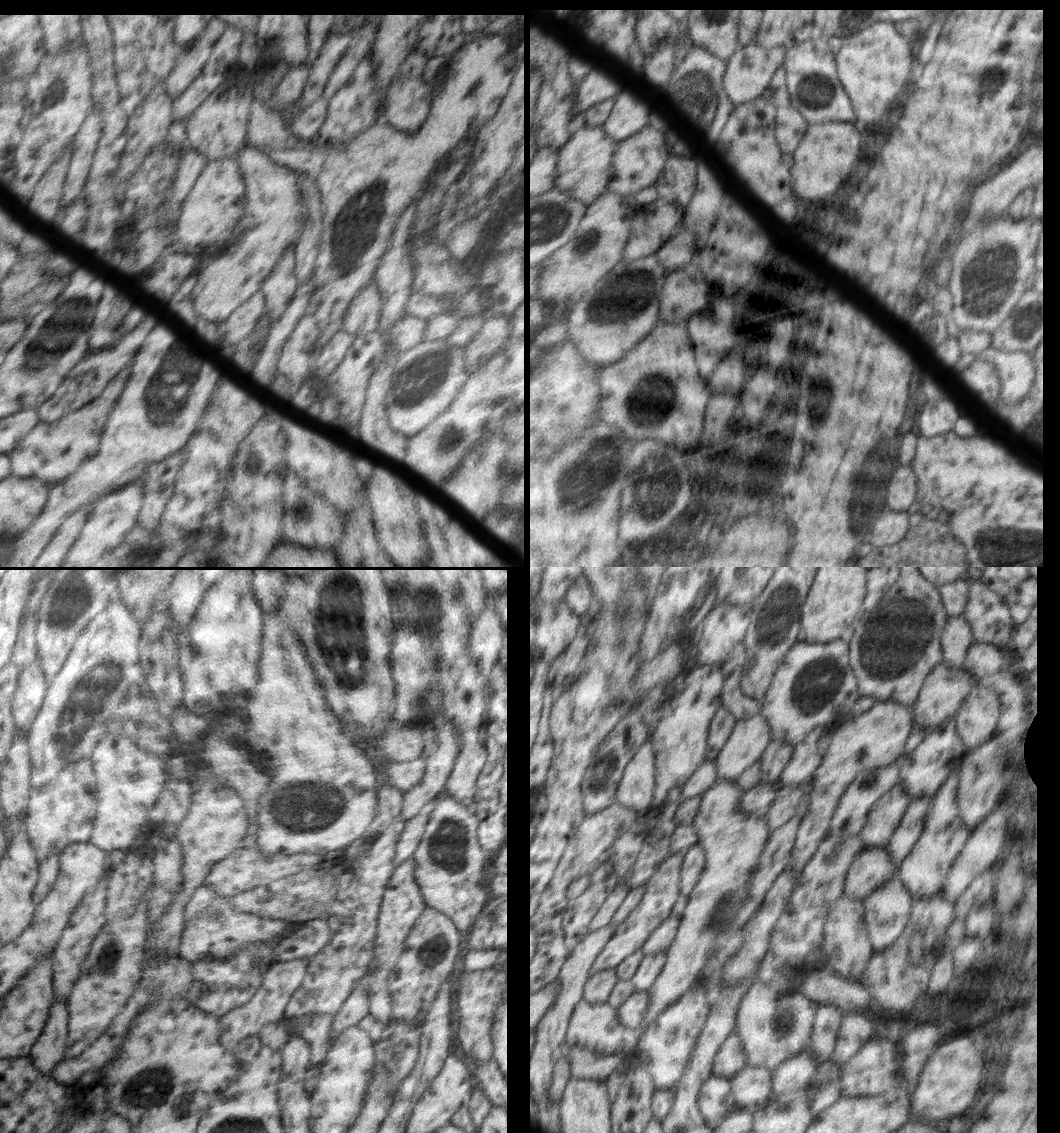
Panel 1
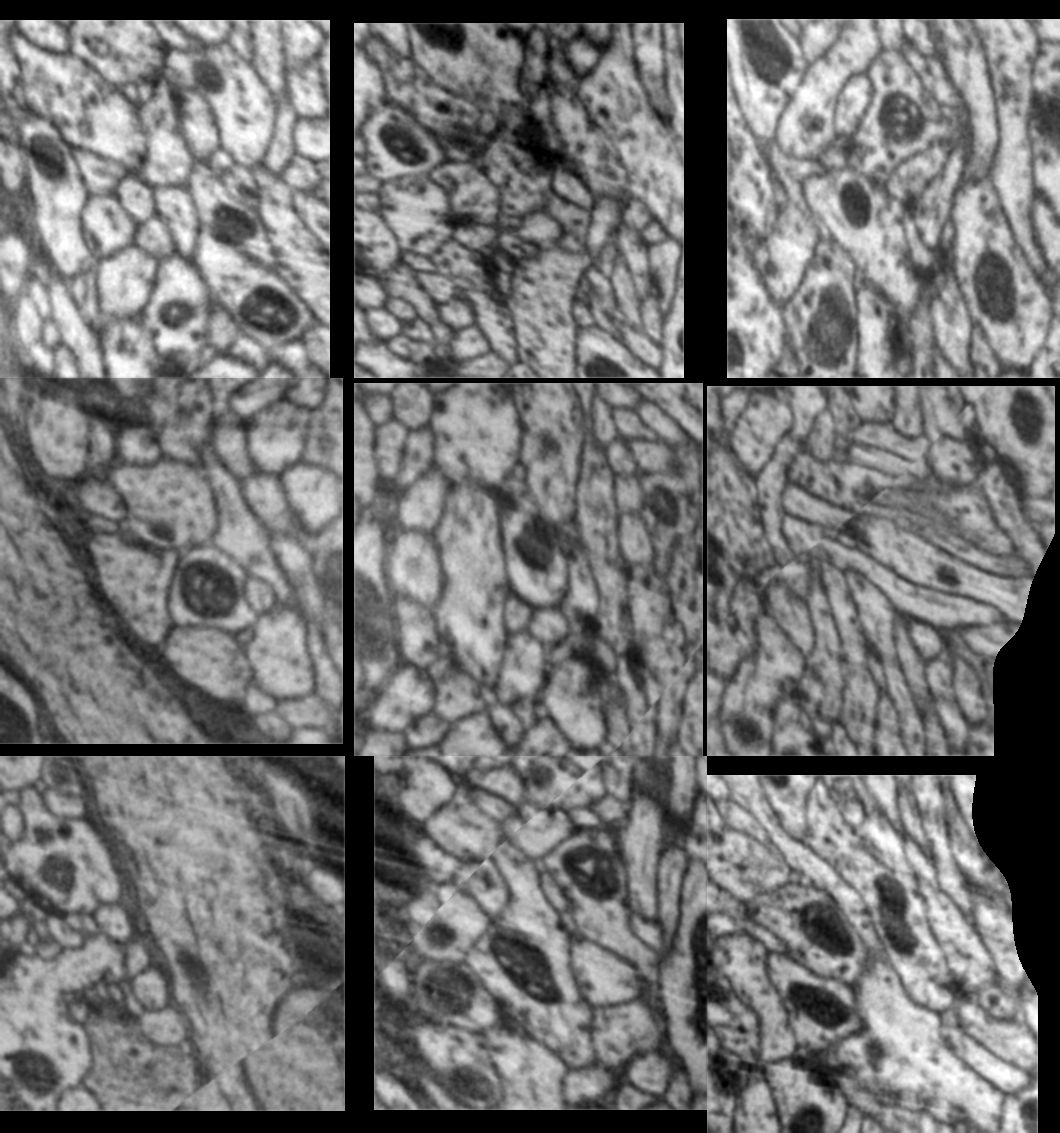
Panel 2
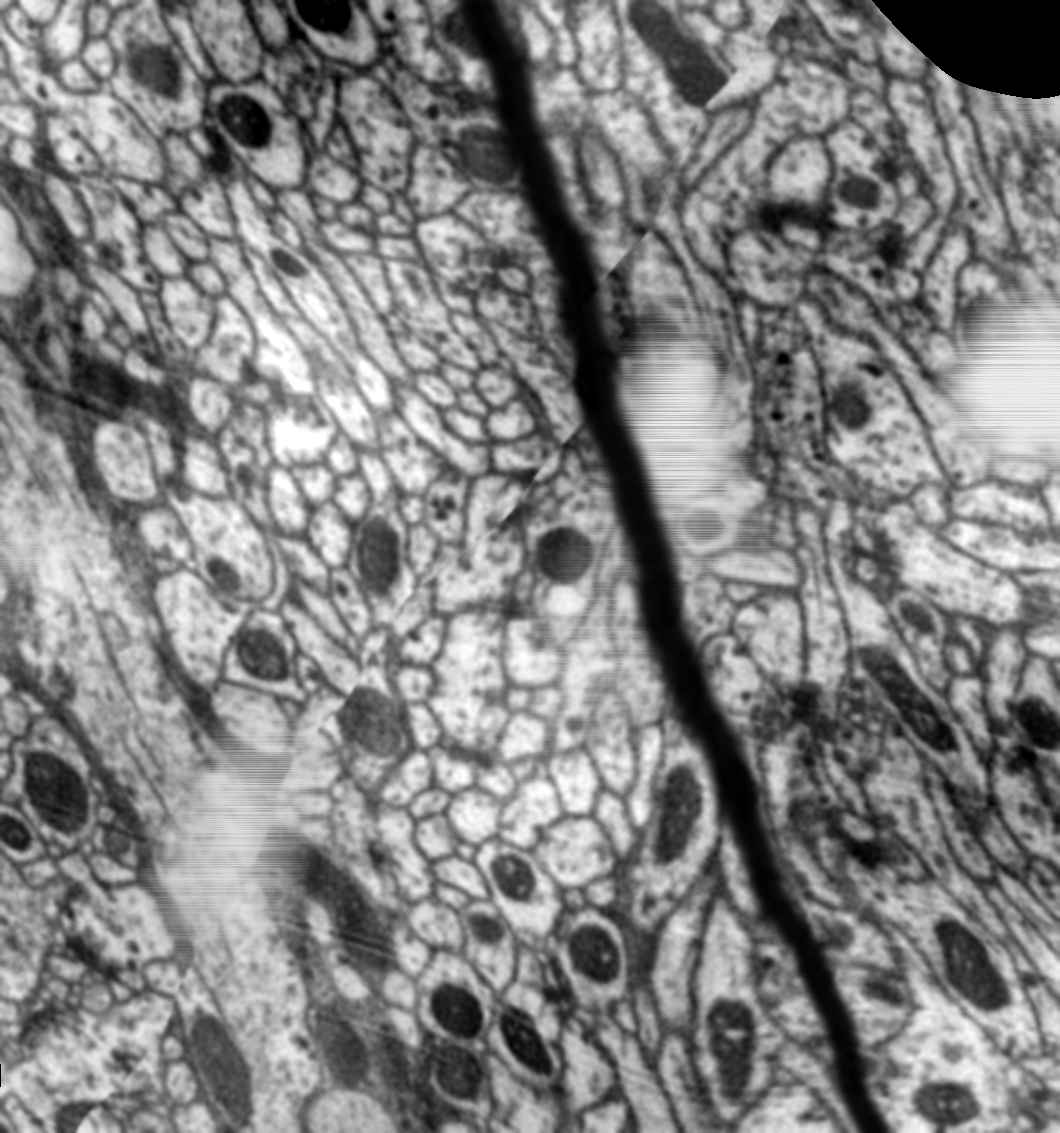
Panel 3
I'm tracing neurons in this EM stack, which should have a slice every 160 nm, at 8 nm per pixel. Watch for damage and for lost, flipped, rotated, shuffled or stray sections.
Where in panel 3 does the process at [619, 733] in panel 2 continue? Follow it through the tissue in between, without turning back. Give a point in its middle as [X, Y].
[606, 736]

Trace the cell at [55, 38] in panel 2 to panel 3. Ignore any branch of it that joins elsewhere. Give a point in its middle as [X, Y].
[73, 75]

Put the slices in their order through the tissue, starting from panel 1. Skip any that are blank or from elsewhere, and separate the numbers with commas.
1, 3, 2

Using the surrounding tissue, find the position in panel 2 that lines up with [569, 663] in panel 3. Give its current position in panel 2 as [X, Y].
[555, 585]

